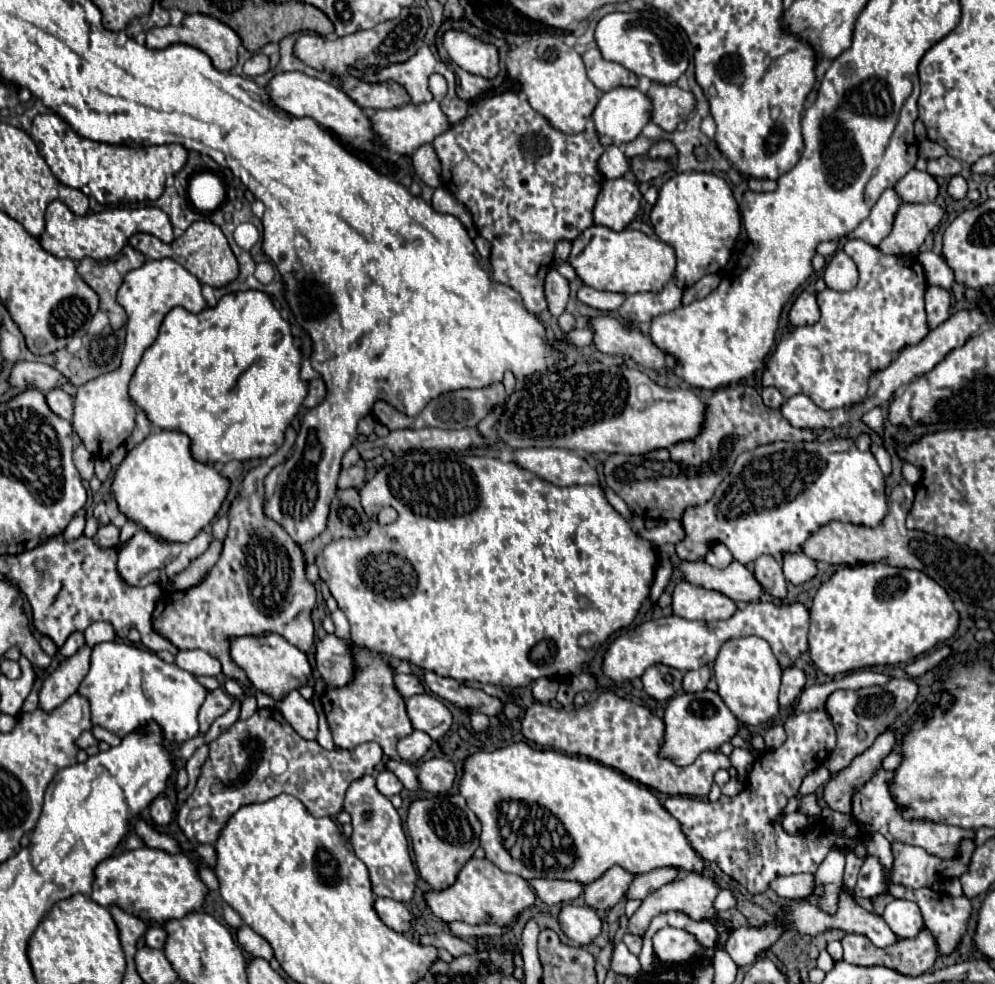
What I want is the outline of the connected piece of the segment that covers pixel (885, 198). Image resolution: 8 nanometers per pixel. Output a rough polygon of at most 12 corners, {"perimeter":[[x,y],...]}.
{"perimeter":[[884,190],[870,216],[848,234],[878,246],[892,230],[898,194]]}

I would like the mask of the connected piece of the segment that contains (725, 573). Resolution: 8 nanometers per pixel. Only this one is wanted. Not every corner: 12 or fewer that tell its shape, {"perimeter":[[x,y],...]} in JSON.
{"perimeter":[[680,560],[690,584],[734,602],[762,594],[754,574],[736,560],[722,570],[702,560]]}

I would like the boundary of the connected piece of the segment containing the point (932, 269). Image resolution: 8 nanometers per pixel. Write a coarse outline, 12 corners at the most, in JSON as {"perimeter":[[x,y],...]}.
{"perimeter":[[922,252],[928,284],[950,290],[954,272],[942,256]]}

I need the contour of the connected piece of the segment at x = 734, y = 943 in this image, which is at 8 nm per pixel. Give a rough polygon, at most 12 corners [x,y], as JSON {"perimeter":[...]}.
{"perimeter":[[738,928],[724,950],[738,968],[778,940],[782,928]]}

